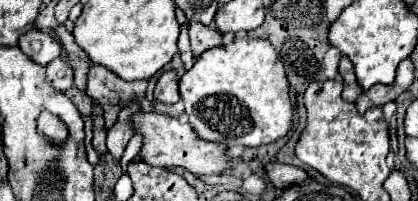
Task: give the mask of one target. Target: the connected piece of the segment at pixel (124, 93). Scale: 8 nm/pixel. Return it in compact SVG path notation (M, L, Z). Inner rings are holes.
M91 63L89 67L89 81L87 81L87 95L95 99L105 109L105 127L109 129L117 121L117 113L121 111L119 101L129 105L131 97L137 97L143 111L151 111L151 103L145 99L147 81L123 81L113 71L105 69L99 63Z

